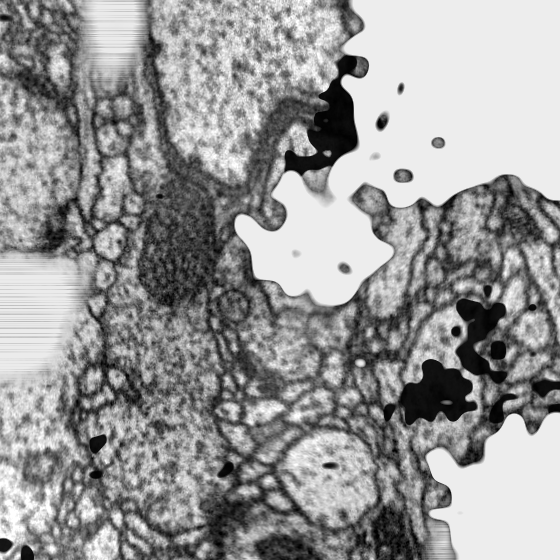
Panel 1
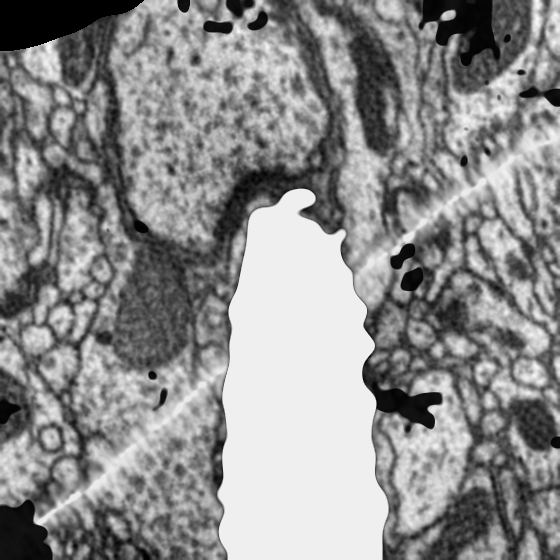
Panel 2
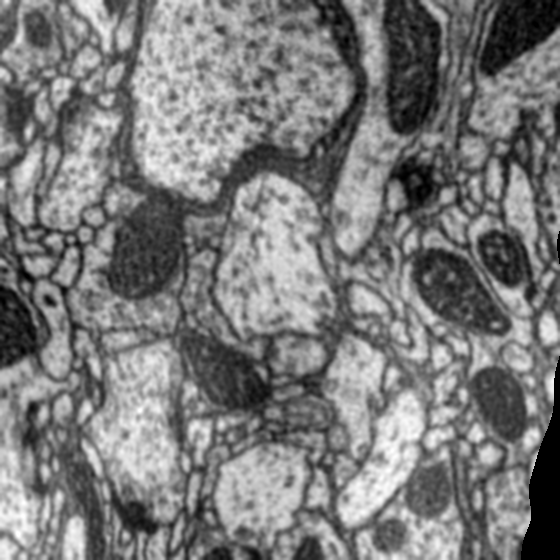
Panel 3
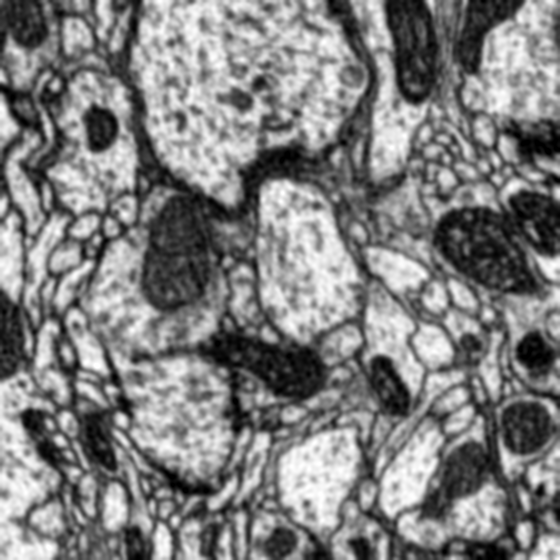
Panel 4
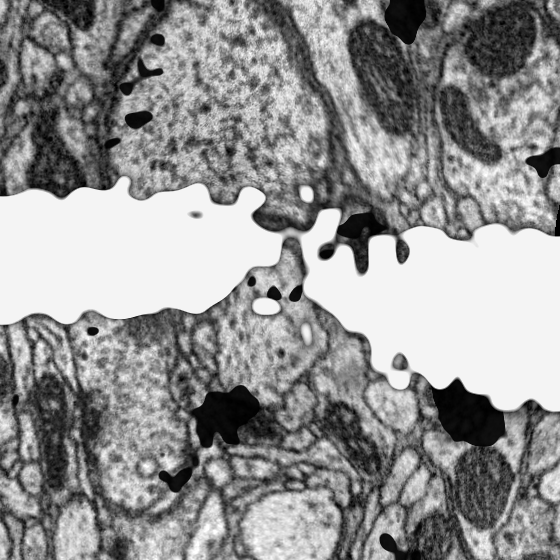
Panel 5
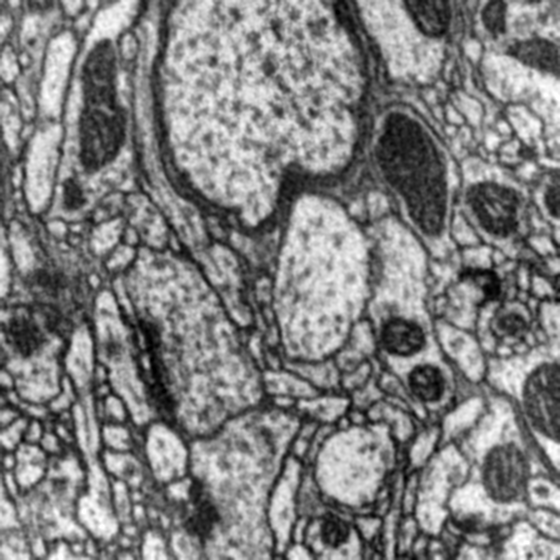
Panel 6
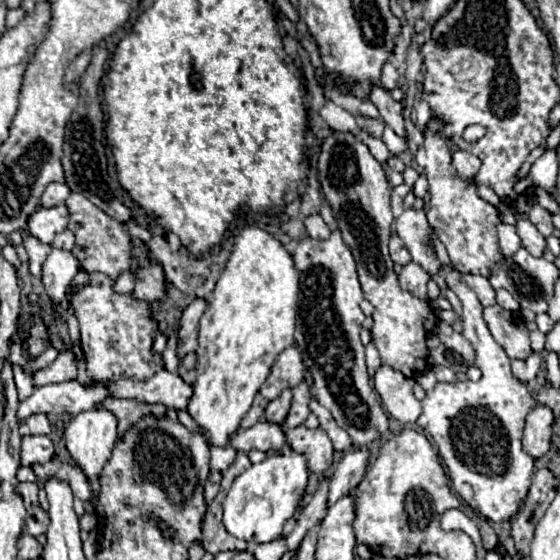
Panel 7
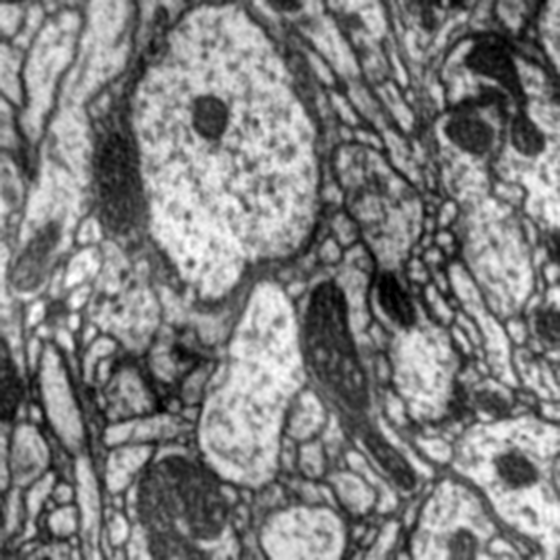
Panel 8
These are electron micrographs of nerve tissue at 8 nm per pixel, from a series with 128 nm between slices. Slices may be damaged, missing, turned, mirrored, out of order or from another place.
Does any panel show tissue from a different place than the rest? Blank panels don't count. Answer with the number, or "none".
none

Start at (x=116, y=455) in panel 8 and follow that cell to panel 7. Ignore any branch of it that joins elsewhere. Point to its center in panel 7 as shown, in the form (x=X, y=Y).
(x=90, y=439)

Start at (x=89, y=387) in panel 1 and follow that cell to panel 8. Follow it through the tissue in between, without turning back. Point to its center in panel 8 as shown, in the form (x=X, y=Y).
(x=64, y=520)

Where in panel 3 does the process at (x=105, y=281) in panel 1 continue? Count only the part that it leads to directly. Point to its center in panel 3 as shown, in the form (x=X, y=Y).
(x=57, y=358)

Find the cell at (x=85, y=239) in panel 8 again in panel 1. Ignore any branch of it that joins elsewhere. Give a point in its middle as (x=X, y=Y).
(x=88, y=261)

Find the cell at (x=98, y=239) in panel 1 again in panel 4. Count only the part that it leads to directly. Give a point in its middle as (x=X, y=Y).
(x=74, y=283)

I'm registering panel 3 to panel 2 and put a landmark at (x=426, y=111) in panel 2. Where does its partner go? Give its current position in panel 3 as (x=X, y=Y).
(x=461, y=79)

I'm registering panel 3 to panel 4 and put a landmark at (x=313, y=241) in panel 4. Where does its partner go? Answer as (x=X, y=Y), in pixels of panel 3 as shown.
(x=282, y=252)

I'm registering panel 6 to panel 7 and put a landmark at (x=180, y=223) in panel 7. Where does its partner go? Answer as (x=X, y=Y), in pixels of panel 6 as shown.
(x=237, y=213)

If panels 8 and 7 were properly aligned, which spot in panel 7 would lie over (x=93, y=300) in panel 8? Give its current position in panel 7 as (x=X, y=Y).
(x=73, y=244)

